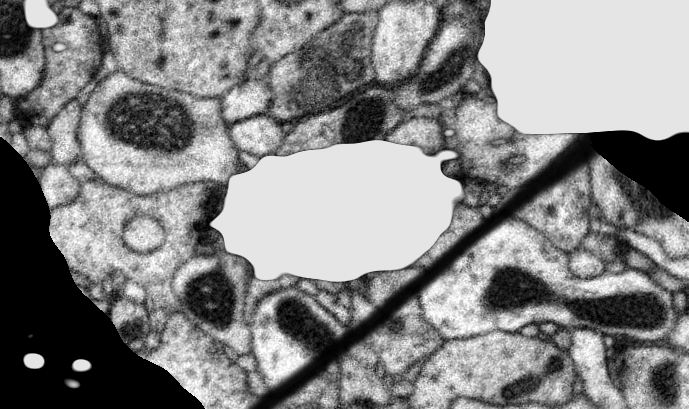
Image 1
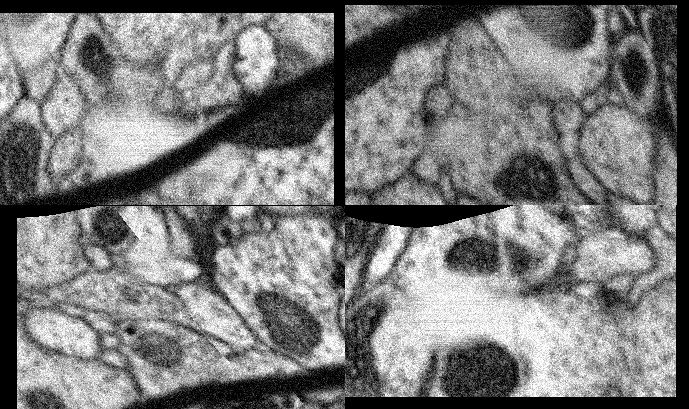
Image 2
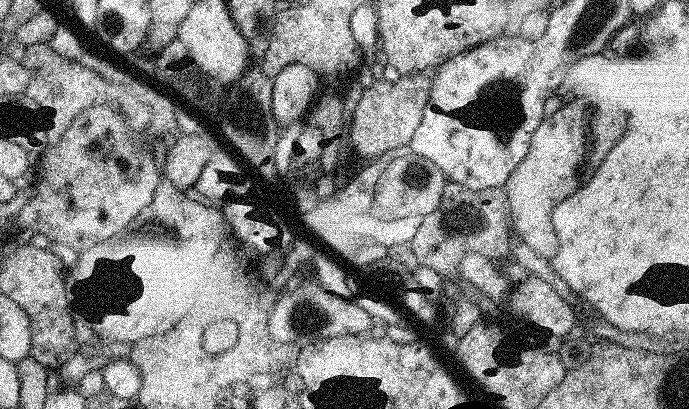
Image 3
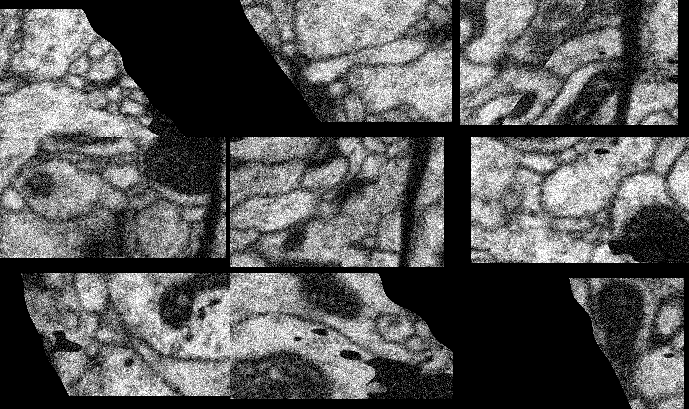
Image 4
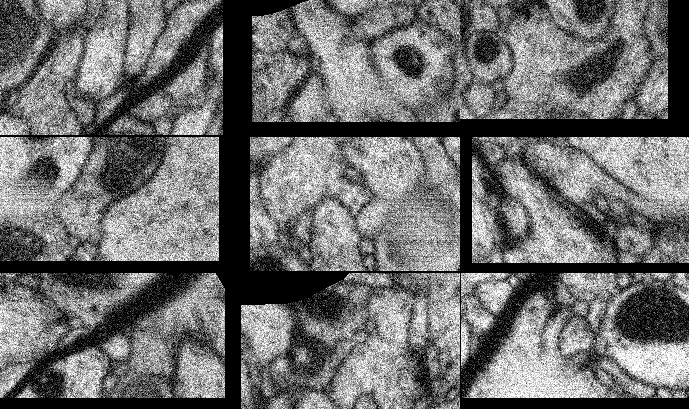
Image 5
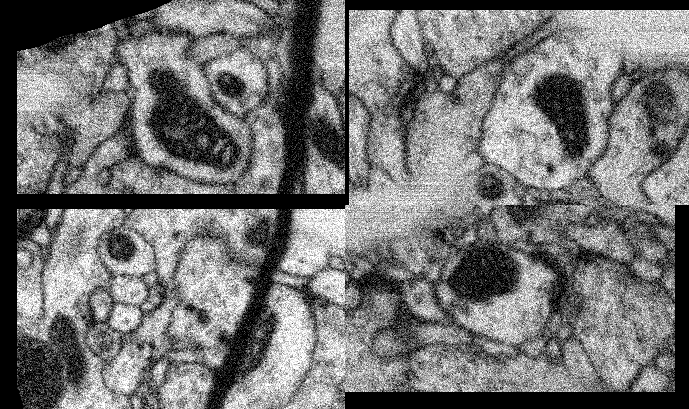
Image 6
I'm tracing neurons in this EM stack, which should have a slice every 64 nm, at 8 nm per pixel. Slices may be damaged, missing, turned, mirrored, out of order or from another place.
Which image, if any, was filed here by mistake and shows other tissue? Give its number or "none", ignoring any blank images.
2

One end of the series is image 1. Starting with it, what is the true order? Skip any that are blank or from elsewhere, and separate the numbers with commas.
1, 3, 6, 4, 5

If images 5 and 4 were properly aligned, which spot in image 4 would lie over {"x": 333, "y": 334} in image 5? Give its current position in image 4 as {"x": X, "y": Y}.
{"x": 643, "y": 296}

